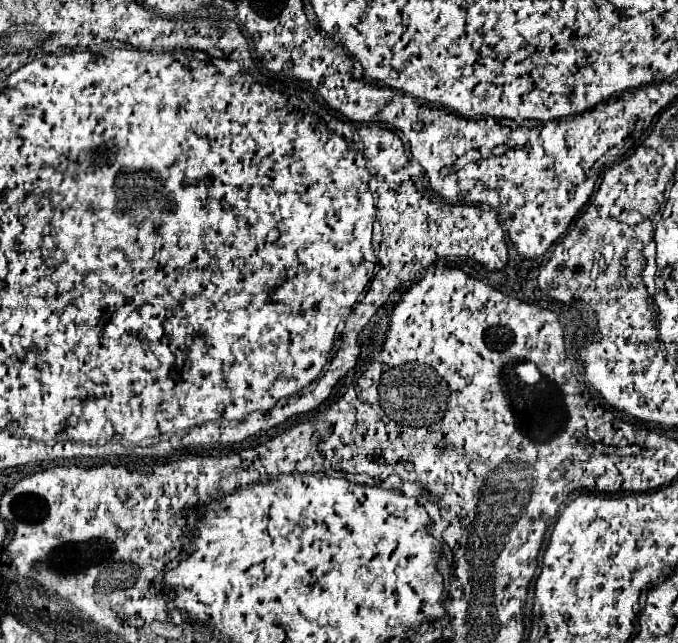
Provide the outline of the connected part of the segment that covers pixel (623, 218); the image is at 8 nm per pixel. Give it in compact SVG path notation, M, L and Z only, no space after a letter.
M626 209L626 211L622 211L620 213L620 217L616 217L620 223L624 223L624 225L628 225L628 227L636 227L636 225L640 225L646 217L642 217L638 211L634 211L634 209Z

